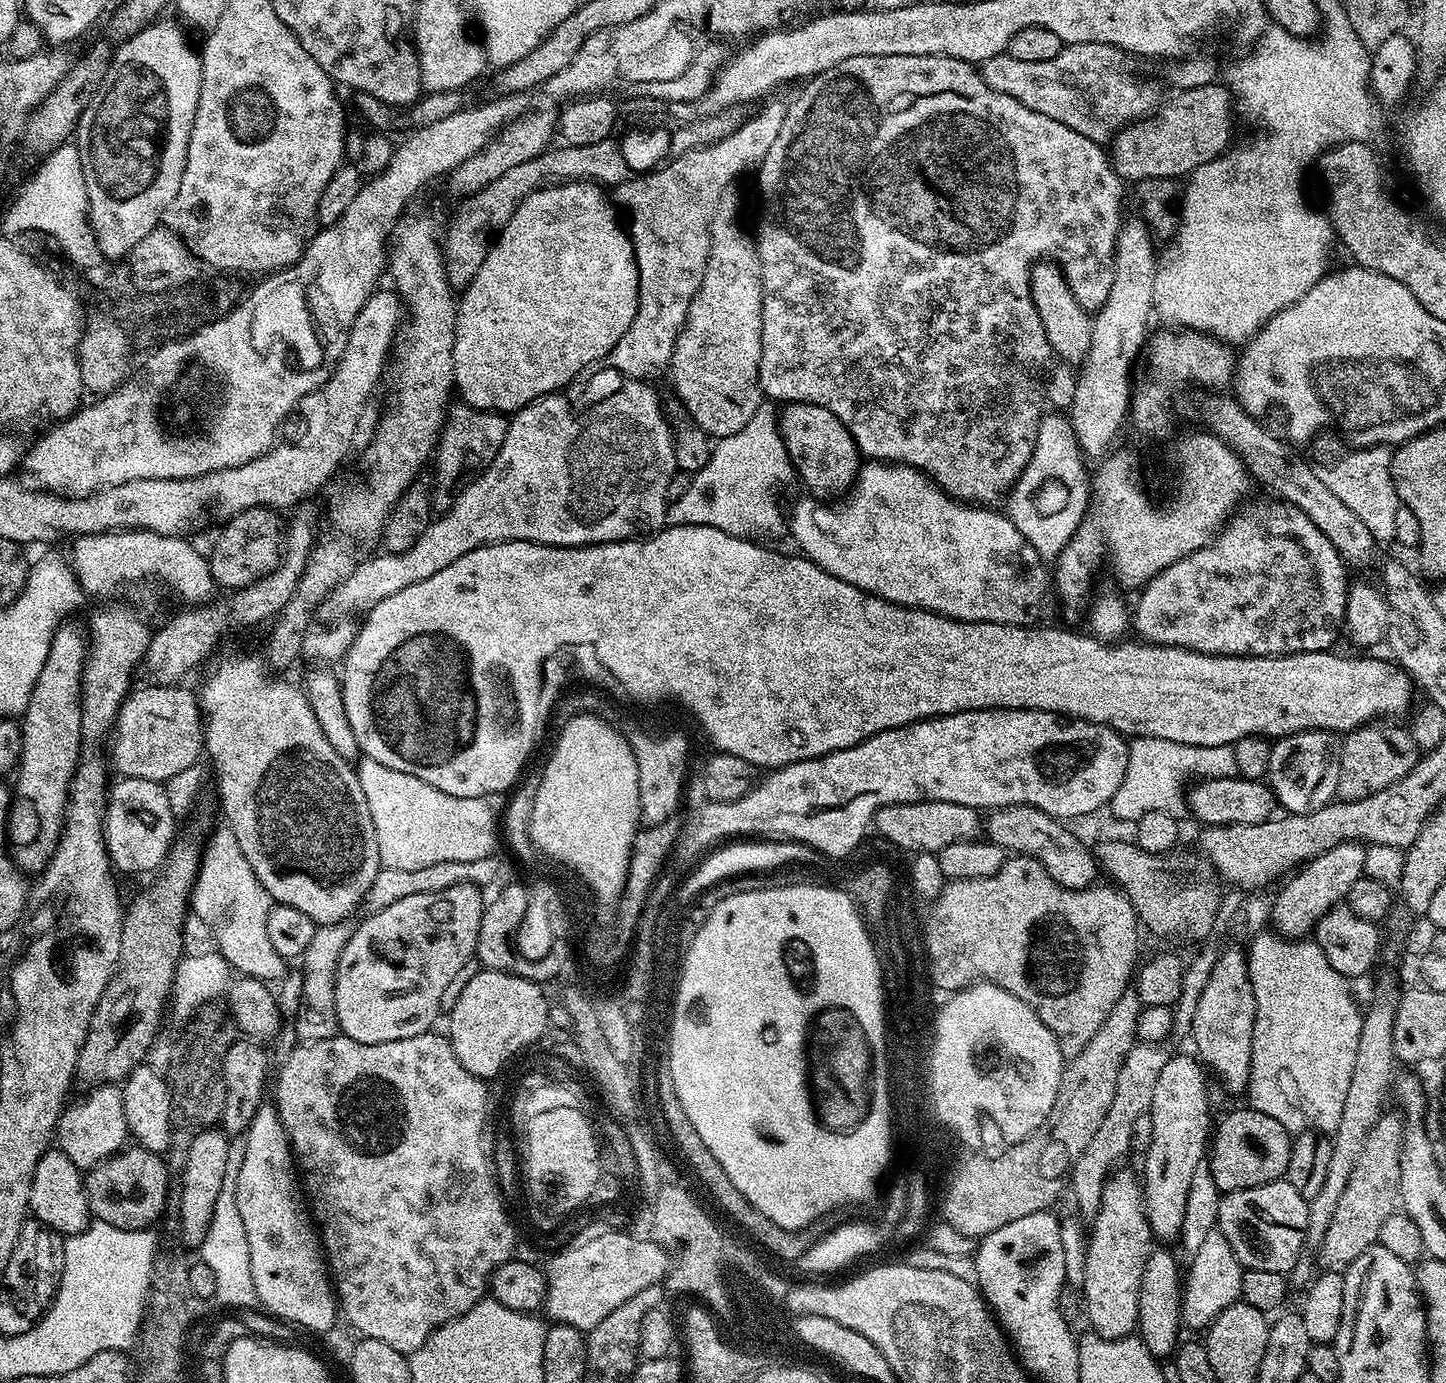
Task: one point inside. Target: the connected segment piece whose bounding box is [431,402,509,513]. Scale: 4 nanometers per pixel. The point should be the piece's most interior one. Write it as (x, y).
(470, 439)

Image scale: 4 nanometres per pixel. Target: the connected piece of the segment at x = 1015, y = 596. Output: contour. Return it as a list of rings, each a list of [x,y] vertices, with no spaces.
[[[864,462],[860,465],[860,472],[856,476],[856,481],[852,483],[851,488],[846,493],[848,501],[845,504],[836,504],[840,502],[821,502],[816,498],[807,498],[808,500],[800,500],[792,508],[792,520],[790,516],[790,532],[792,528],[792,536],[796,539],[796,544],[801,553],[807,556],[809,560],[813,560],[816,565],[822,570],[826,570],[830,574],[834,574],[834,578],[842,578],[842,582],[858,586],[864,592],[871,592],[873,596],[880,596],[883,600],[888,600],[892,604],[902,604],[906,608],[925,608],[927,612],[937,612],[939,616],[949,616],[952,620],[965,620],[973,624],[974,622],[994,622],[995,624],[1018,624],[1021,626],[1027,625],[1029,622],[1036,622],[1040,615],[1044,612],[1044,607],[1048,604],[1048,592],[1050,596],[1050,572],[1046,567],[1045,561],[1034,550],[1034,546],[1030,546],[1030,542],[1018,530],[1018,526],[1014,526],[1014,522],[1009,520],[1003,511],[993,510],[988,506],[973,506],[965,504],[959,500],[953,500],[948,493],[940,489],[939,484],[936,484],[931,478],[925,476],[923,472],[919,472],[917,468],[909,468],[906,464],[889,464],[887,462]]]

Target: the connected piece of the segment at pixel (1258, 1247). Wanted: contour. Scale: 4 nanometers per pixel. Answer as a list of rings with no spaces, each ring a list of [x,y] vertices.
[[[1286,1178],[1271,1180],[1253,1188],[1243,1188],[1221,1195],[1216,1219],[1218,1231],[1230,1242],[1230,1250],[1248,1270],[1274,1270],[1291,1273],[1305,1251],[1304,1235],[1308,1221],[1308,1201],[1290,1186]]]

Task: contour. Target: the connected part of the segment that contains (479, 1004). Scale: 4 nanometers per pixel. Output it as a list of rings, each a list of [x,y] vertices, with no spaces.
[[[487,970],[477,971],[476,976],[470,978],[470,982],[466,982],[462,994],[458,994],[458,1002],[454,1002],[454,1010],[449,1019],[452,1021],[449,1022],[446,1032],[451,1039],[452,1049],[458,1062],[462,1062],[462,1066],[466,1070],[470,1070],[470,1074],[489,1078],[488,1076],[495,1074],[496,1068],[503,1066],[504,1060],[510,1059],[515,1052],[523,1053],[527,1041],[536,1044],[535,1035],[537,1033],[544,1036],[549,1031],[548,1000],[540,988],[543,987],[535,980],[527,980],[509,972],[489,972]]]

